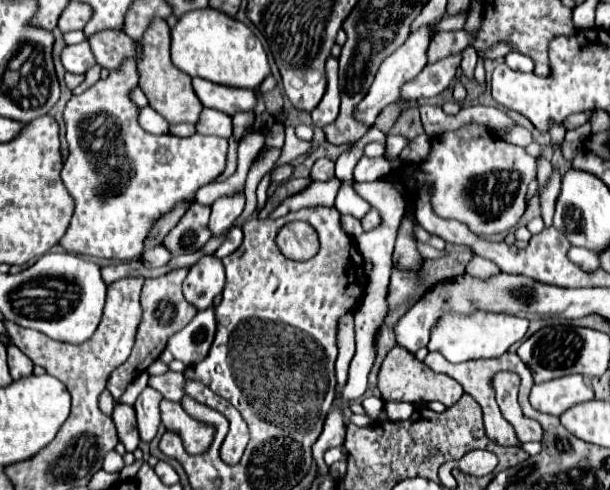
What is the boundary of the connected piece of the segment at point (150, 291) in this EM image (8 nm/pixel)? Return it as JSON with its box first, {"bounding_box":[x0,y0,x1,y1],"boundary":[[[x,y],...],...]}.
{"bounding_box":[107,269,197,397],"boundary":[[[175,269],[167,275],[161,275],[157,279],[147,279],[143,289],[141,289],[141,321],[139,321],[139,329],[135,335],[135,347],[129,355],[129,359],[119,365],[115,369],[115,373],[109,375],[107,379],[107,391],[111,391],[113,397],[121,397],[125,387],[139,375],[143,373],[165,349],[167,341],[171,335],[175,335],[177,331],[181,331],[197,313],[197,309],[193,305],[187,305],[187,301],[183,301],[183,293],[181,293],[181,283],[187,277],[187,269]]]}

